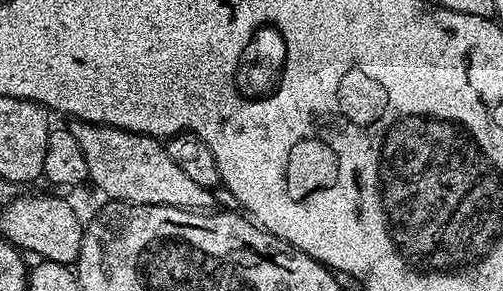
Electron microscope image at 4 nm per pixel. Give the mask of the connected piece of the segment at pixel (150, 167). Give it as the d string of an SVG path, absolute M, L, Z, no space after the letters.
M79 120L73 121L70 129L74 140L78 140L78 148L82 148L82 156L86 160L86 168L88 169L88 182L91 185L96 185L105 194L105 199L113 202L129 202L130 204L138 204L139 206L173 206L174 208L182 208L183 210L198 210L201 212L211 211L215 207L212 206L216 202L215 196L212 195L215 193L209 187L196 183L192 177L186 176L186 172L182 172L182 168L178 168L178 164L174 164L174 160L170 160L167 145L161 139L151 138L149 134L139 134L138 132L130 132L129 130L119 130L113 126L99 126L93 122L82 122Z

